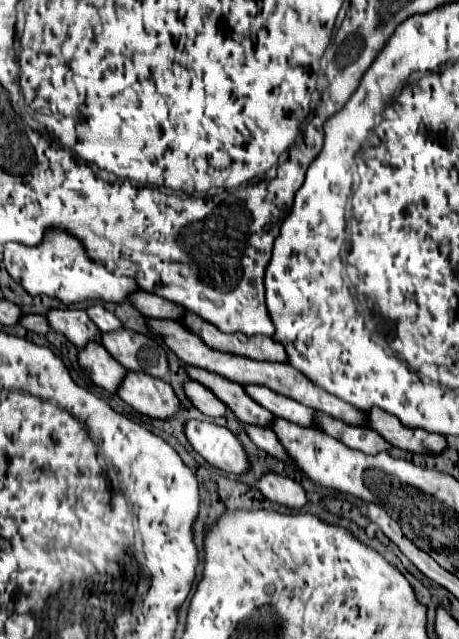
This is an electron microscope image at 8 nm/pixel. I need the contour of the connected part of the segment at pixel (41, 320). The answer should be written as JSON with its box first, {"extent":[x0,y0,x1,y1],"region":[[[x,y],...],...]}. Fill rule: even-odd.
{"extent":[20,315,50,335],"region":[[[22,315],[20,317],[20,325],[28,331],[34,331],[34,333],[40,333],[40,335],[46,335],[50,331],[48,327],[48,321],[44,315]]]}

